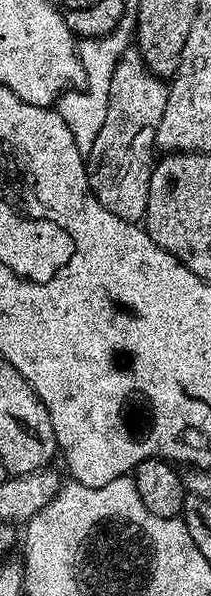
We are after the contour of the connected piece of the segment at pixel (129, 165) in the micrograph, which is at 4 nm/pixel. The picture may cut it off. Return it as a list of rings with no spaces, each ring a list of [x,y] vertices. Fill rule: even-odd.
[[[132,46],[124,50],[117,66],[113,70],[113,78],[109,82],[109,110],[105,110],[105,123],[93,138],[91,151],[86,153],[87,181],[101,206],[122,220],[139,222],[147,215],[149,202],[149,178],[157,159],[155,139],[157,126],[161,126],[161,114],[165,114],[168,85],[160,77],[154,76],[145,66],[138,47]]]

